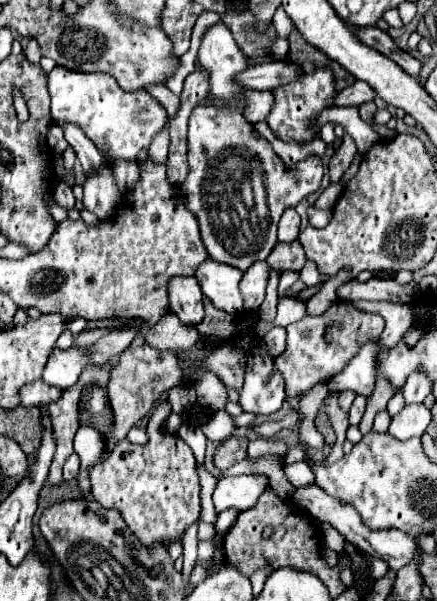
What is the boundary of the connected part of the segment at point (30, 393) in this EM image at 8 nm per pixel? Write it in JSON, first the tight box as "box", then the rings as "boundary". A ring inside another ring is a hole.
{"box":[18,380,60,406],"boundary":[[[36,380],[34,384],[26,384],[18,392],[18,398],[20,398],[22,406],[32,406],[32,404],[44,406],[44,404],[50,404],[50,402],[58,400],[58,396],[60,396],[60,390],[44,384],[42,380]]]}

